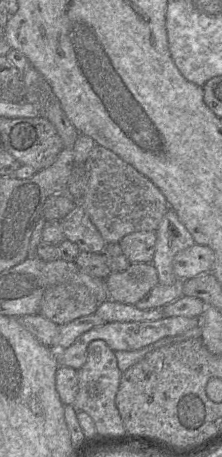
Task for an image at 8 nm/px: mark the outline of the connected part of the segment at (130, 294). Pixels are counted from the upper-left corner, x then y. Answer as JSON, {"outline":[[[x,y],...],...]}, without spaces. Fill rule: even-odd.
{"outline":[[[133,263],[121,272],[110,272],[105,278],[109,299],[135,305],[158,285],[157,271],[151,263]]]}

